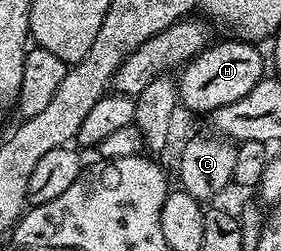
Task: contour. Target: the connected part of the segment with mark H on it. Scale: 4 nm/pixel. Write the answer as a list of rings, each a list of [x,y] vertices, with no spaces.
[[[230,40],[220,45],[208,44],[207,48],[183,66],[177,77],[178,100],[183,109],[185,107],[195,113],[210,115],[229,103],[237,103],[237,99],[249,95],[249,91],[253,91],[253,87],[263,80],[263,57],[255,50],[258,48],[250,41]]]

